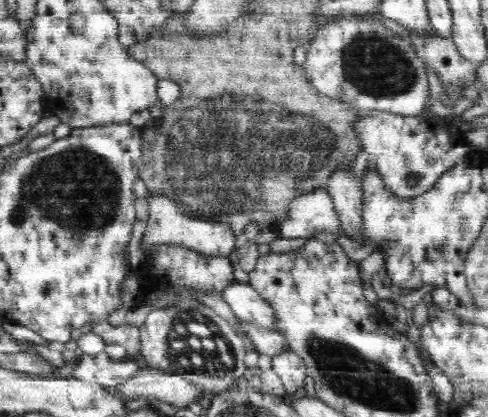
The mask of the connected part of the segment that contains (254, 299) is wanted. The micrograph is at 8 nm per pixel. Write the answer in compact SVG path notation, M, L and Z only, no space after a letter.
M235 281L224 290L221 296L239 320L251 322L260 328L276 328L272 305L262 299L260 293L249 284Z

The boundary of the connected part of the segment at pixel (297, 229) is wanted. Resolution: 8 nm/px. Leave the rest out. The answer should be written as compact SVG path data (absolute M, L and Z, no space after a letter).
M326 188L300 194L290 204L288 218L272 228L278 237L285 239L312 238L320 232L344 234L335 214L333 200Z

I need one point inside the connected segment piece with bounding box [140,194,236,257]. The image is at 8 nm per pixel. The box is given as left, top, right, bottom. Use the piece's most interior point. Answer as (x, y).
(167, 224)

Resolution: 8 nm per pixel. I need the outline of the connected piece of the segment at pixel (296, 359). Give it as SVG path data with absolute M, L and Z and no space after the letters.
M287 350L273 357L272 366L283 382L286 393L294 393L305 386L304 380L306 380L308 371L300 356Z

